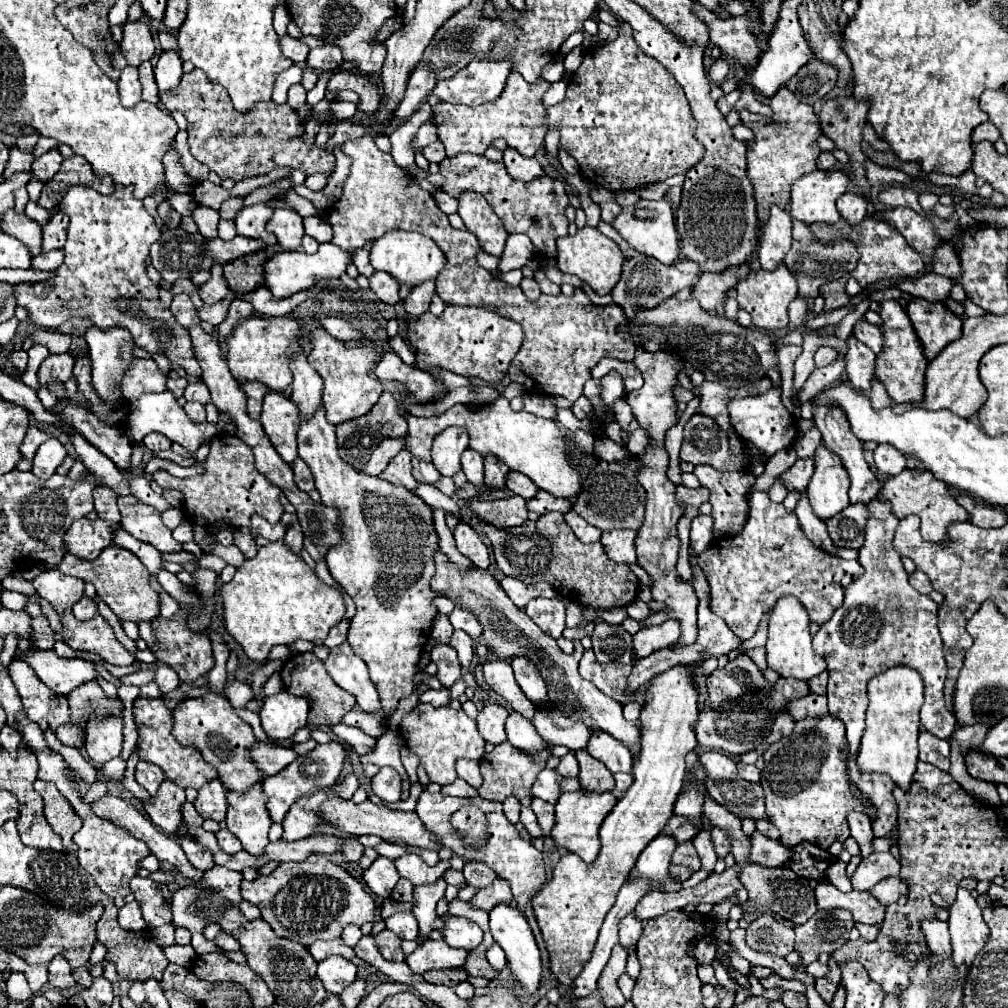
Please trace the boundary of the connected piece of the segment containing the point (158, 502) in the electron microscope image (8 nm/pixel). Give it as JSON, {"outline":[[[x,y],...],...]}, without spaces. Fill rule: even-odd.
{"outline":[[[129,476],[129,488],[131,488],[131,496],[135,496],[143,504],[151,504],[159,512],[163,512],[163,510],[169,508],[167,500],[161,494],[157,494],[157,492],[151,490],[151,486],[149,486],[149,482],[147,482],[145,476]]]}

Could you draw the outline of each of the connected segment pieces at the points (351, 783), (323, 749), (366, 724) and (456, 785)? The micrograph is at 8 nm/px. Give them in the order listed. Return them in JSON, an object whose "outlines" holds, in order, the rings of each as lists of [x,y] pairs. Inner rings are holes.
{"outlines":[[[[347,774],[339,784],[335,784],[335,792],[345,800],[349,800],[357,788],[359,788],[359,782],[357,782],[355,774]]],[[[329,742],[329,744],[319,744],[315,750],[311,750],[305,756],[299,756],[299,760],[295,760],[295,764],[289,764],[289,768],[283,768],[283,772],[275,774],[275,776],[267,776],[267,780],[263,782],[263,792],[267,794],[267,810],[273,822],[281,824],[283,816],[287,814],[287,808],[301,796],[305,796],[307,792],[311,792],[317,786],[331,786],[335,784],[335,780],[339,778],[341,770],[343,770],[343,758],[345,758],[345,750],[339,742]]],[[[351,710],[351,712],[347,712],[341,722],[347,724],[347,726],[355,726],[355,728],[363,730],[365,734],[369,734],[369,736],[373,736],[373,738],[383,736],[383,732],[387,730],[387,726],[379,724],[373,716],[369,716],[369,714],[363,712],[363,710]]],[[[459,778],[453,784],[443,786],[441,792],[447,796],[459,796],[459,798],[477,798],[479,796],[479,792],[473,786],[469,786],[465,780],[459,780]]]]}

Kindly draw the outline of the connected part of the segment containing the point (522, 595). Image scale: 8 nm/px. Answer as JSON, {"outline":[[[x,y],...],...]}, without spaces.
{"outline":[[[503,578],[501,580],[501,586],[505,590],[505,594],[511,598],[511,602],[517,606],[517,608],[525,608],[529,600],[533,598],[557,598],[559,594],[555,592],[555,588],[551,588],[549,584],[533,584],[533,586],[525,586],[521,580],[513,580],[513,578]]]}

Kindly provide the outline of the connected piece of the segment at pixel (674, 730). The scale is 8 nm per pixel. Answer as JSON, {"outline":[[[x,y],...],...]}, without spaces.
{"outline":[[[693,668],[667,670],[659,674],[647,688],[645,704],[639,716],[643,728],[643,752],[639,764],[633,764],[633,784],[619,798],[615,808],[601,826],[601,850],[593,864],[585,864],[575,852],[559,858],[553,878],[531,900],[545,946],[551,958],[551,972],[565,986],[577,978],[583,964],[589,960],[597,942],[599,928],[615,904],[619,888],[627,880],[627,872],[635,866],[639,852],[663,830],[663,824],[673,816],[671,808],[681,792],[687,764],[687,752],[695,750],[697,738],[693,732],[697,710],[697,688],[691,682]]]}

